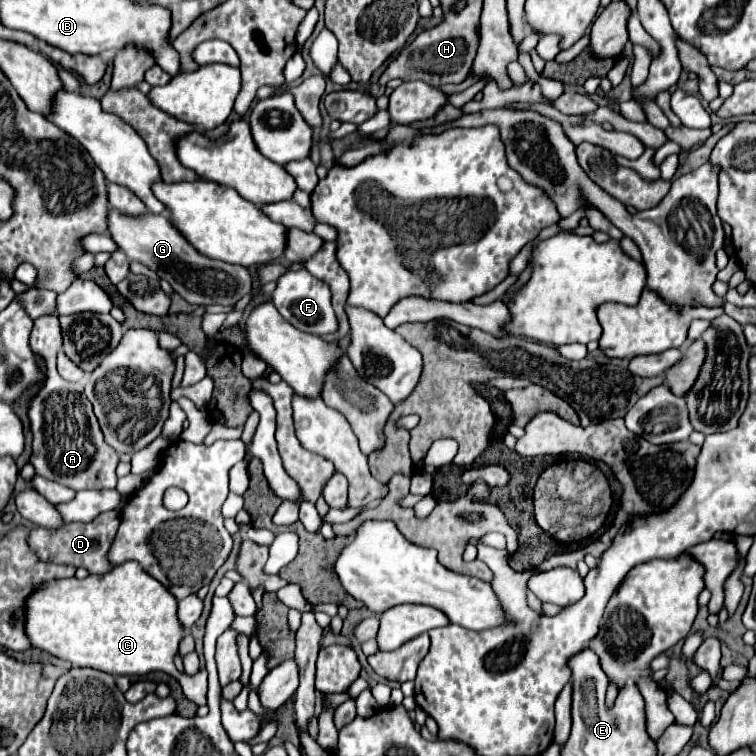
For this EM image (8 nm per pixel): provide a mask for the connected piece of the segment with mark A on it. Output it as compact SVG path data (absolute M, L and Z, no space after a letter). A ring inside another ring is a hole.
M40 317L34 321L30 347L46 359L46 381L36 399L30 403L30 425L34 433L30 463L36 475L48 481L58 481L64 487L80 489L116 489L118 453L104 441L98 419L92 413L92 403L84 395L80 383L64 381L56 371L56 353L62 349L58 317Z

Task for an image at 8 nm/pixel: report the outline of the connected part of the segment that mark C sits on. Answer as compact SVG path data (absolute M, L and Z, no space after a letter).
M126 561L106 575L44 583L28 601L28 637L34 647L74 667L90 667L90 645L94 645L96 667L90 669L110 675L142 677L150 671L162 671L178 677L174 657L184 633L178 619L178 599L136 561Z

